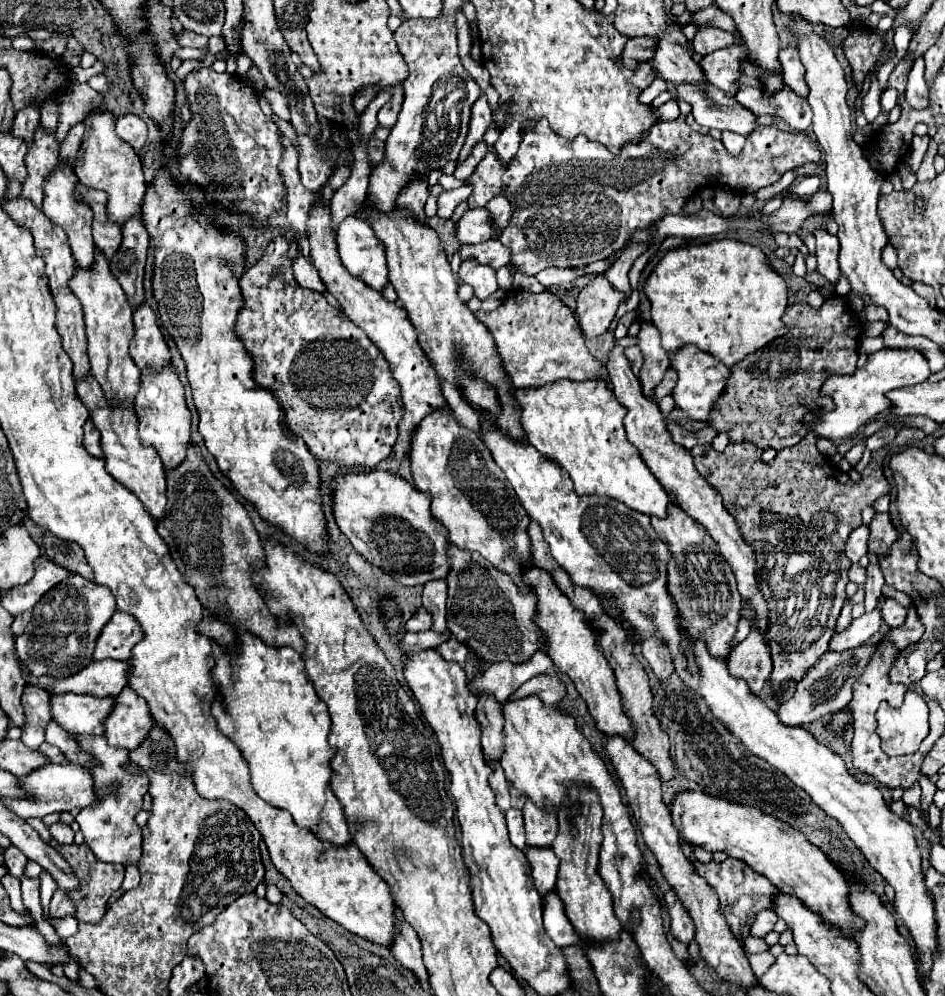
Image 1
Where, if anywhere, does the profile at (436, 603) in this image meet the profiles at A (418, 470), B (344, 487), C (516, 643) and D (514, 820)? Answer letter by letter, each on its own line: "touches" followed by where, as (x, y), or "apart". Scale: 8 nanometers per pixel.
A: apart
B: touches (433, 580)
C: touches (446, 605)
D: apart

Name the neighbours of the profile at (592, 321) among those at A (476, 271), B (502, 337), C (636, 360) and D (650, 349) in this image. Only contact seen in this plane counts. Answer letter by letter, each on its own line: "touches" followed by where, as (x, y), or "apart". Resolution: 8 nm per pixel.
A: apart
B: touches (577, 327)
C: apart
D: apart

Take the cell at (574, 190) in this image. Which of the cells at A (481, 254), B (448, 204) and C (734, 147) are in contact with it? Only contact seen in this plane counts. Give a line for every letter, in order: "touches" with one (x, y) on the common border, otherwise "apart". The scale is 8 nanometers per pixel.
A: touches (506, 247)
B: touches (471, 191)
C: touches (730, 152)

